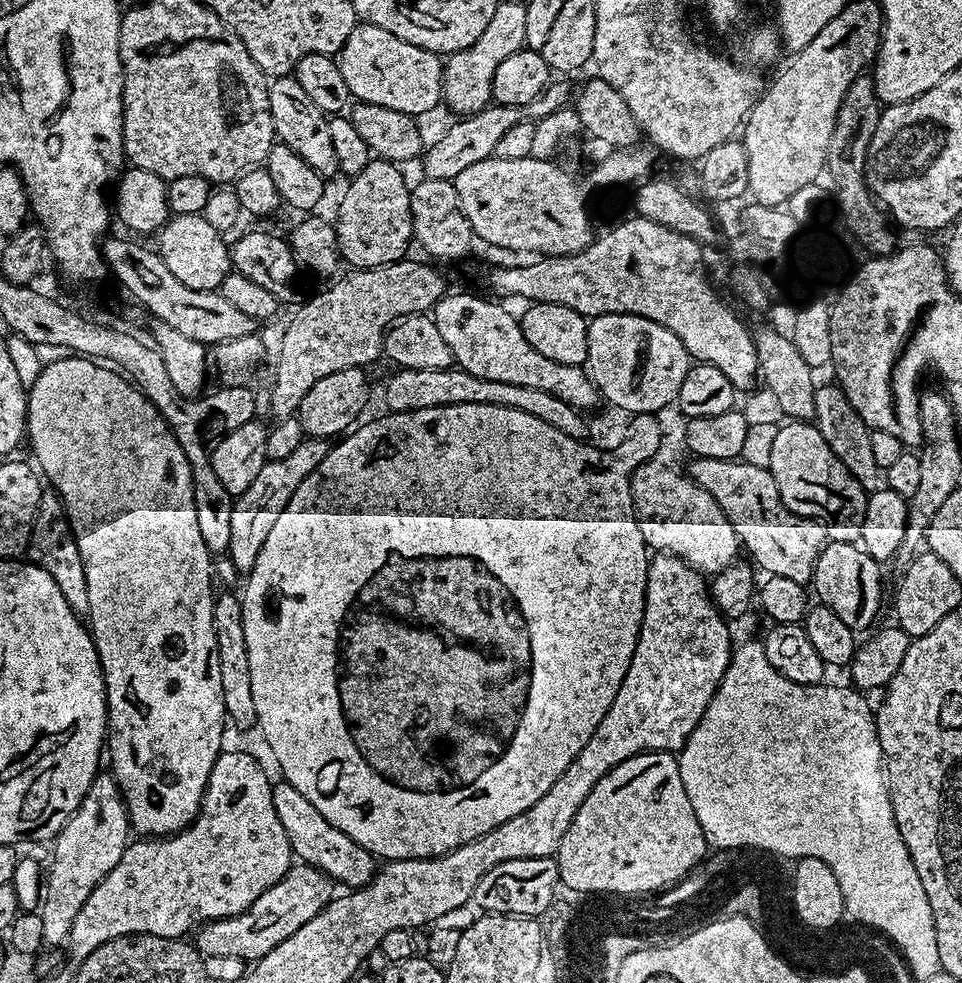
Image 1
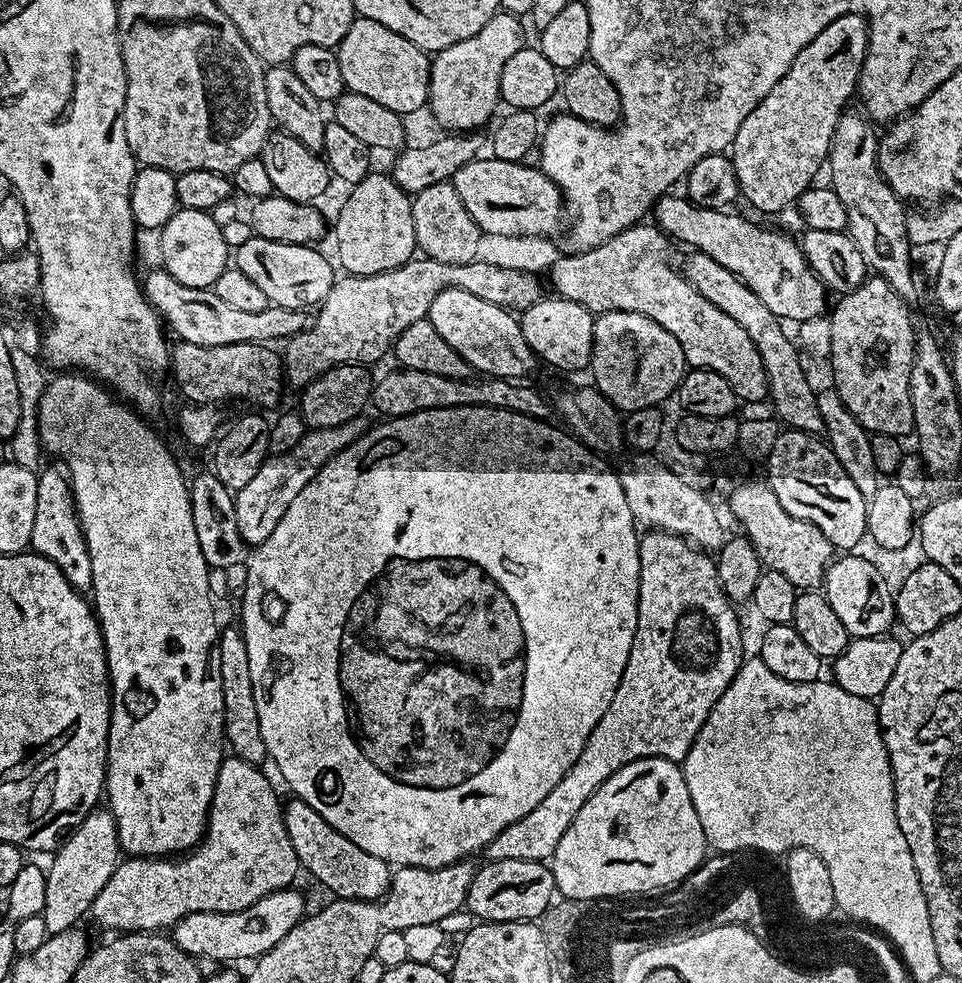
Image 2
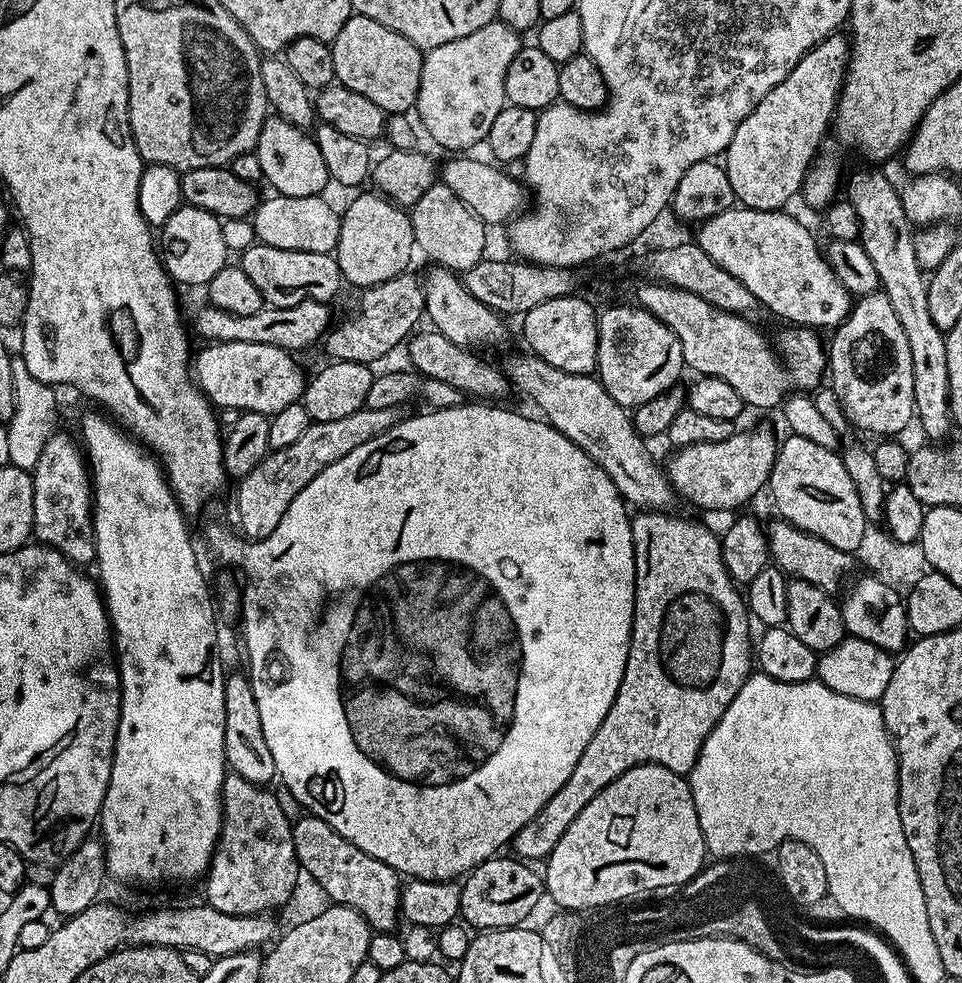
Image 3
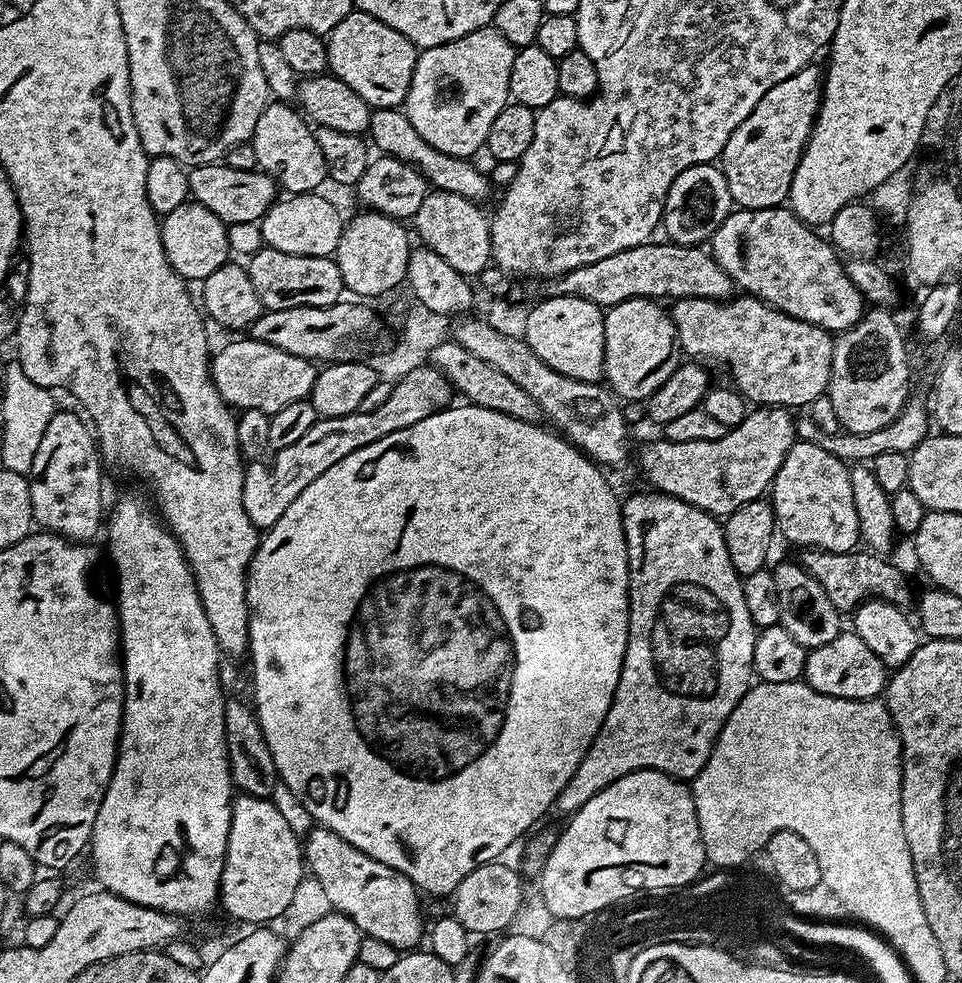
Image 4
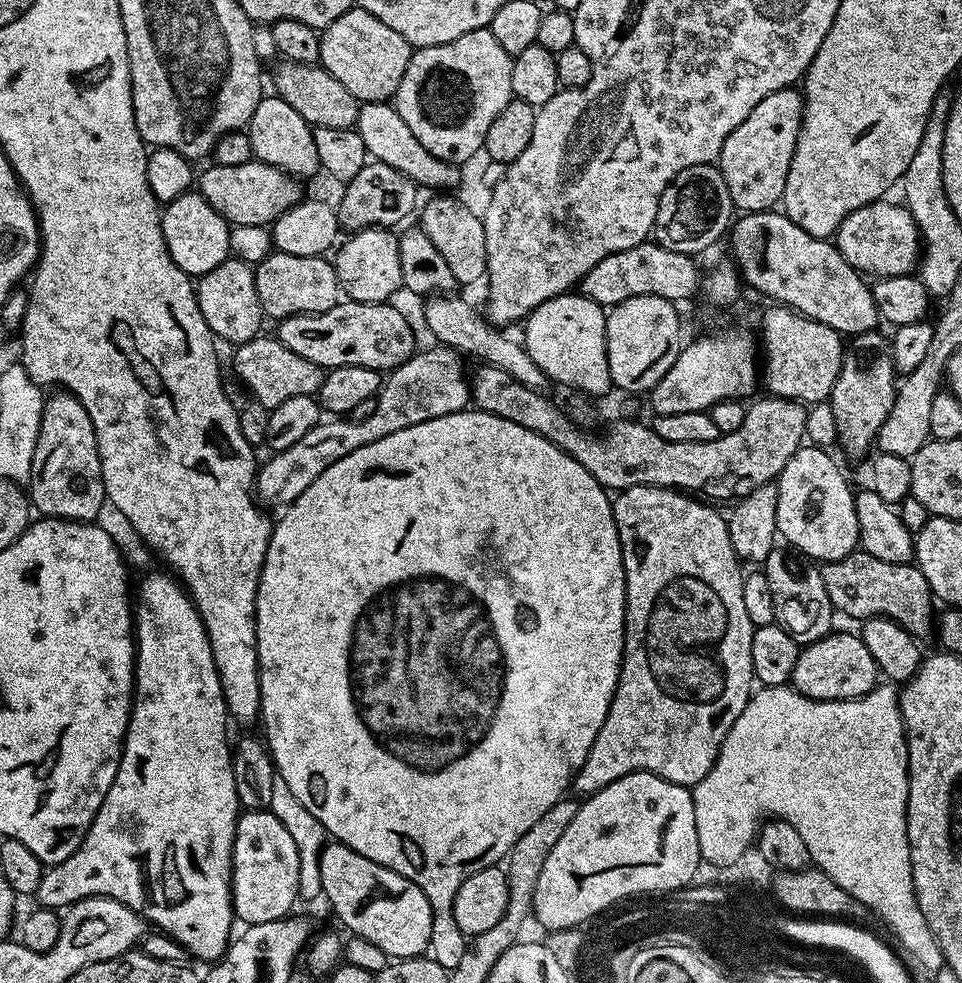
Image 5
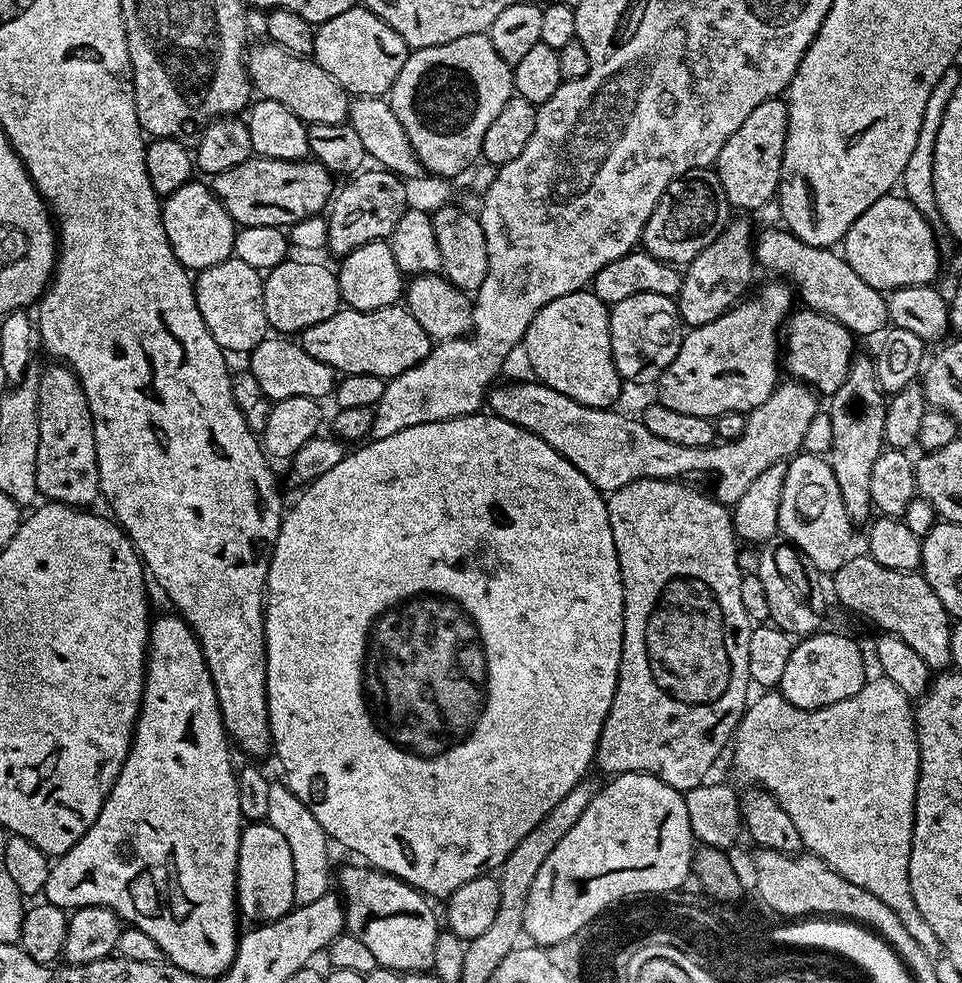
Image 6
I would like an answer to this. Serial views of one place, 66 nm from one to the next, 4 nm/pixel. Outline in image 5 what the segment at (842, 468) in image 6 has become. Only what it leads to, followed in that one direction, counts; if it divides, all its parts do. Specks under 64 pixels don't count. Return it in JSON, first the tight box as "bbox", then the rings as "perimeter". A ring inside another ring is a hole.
{"bbox":[830,330,898,456],"perimeter":[[[880,330],[864,332],[847,341],[842,370],[830,397],[839,447],[844,447],[852,456],[860,456],[868,447],[871,449],[875,445],[876,436],[894,405],[897,383],[898,373],[892,361],[892,350]]]}

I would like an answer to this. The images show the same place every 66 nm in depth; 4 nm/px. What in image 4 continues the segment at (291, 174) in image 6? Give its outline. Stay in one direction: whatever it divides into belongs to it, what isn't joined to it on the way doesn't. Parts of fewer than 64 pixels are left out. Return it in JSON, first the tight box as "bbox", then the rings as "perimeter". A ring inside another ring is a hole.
{"bbox":[188,163,278,224],"perimeter":[[[226,163],[203,164],[197,168],[189,167],[188,191],[195,203],[206,206],[224,224],[234,222],[259,222],[267,210],[278,199],[278,185],[271,176],[256,168],[234,170]]]}

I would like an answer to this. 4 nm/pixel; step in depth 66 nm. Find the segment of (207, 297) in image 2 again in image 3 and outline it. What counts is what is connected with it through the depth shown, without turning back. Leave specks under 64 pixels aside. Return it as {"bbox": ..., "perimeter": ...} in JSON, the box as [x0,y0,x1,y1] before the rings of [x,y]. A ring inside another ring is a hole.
{"bbox":[194,300,333,354],"perimeter":[[[307,300],[306,302],[298,302],[298,306],[282,306],[281,308],[265,306],[258,310],[258,314],[242,314],[241,316],[235,316],[221,308],[203,307],[196,312],[196,328],[194,324],[194,332],[195,335],[197,332],[204,339],[204,342],[219,342],[221,344],[226,342],[258,342],[266,346],[286,348],[293,354],[300,354],[303,348],[308,348],[311,344],[318,343],[319,345],[325,339],[330,325],[333,323],[332,312],[328,309],[331,307],[323,300]]]}

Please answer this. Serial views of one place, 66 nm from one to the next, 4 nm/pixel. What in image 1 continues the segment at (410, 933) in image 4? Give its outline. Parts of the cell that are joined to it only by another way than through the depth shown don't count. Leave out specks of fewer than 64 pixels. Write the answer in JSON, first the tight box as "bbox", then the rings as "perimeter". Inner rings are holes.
{"bbox":[272,783,378,890],"perimeter":[[[273,783],[272,797],[274,810],[278,810],[278,822],[282,822],[286,830],[286,838],[290,838],[292,854],[297,861],[309,864],[311,868],[316,868],[319,872],[324,872],[329,880],[337,885],[345,884],[343,887],[348,890],[362,888],[371,882],[378,871],[377,857],[367,852],[362,846],[358,846],[354,838],[342,834],[338,826],[326,822],[326,818],[322,818],[319,810],[302,794],[298,794],[298,790],[294,790],[292,784]]]}

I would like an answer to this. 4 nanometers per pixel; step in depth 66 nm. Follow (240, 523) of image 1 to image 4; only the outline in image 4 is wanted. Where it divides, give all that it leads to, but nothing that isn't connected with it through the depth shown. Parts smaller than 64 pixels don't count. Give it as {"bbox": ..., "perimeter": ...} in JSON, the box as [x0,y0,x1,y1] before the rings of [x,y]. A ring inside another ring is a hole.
{"bbox":[242,366,454,530],"perimeter":[[[423,366],[411,370],[400,381],[393,383],[389,398],[378,407],[378,410],[369,413],[351,412],[342,418],[317,419],[316,424],[310,426],[310,430],[306,430],[304,437],[298,438],[298,442],[293,442],[290,446],[282,446],[282,450],[272,452],[268,456],[270,457],[268,461],[264,458],[253,459],[245,467],[242,506],[250,522],[254,522],[258,530],[270,530],[275,524],[280,523],[286,510],[290,510],[290,502],[294,502],[298,494],[302,494],[306,486],[314,482],[314,478],[328,475],[331,468],[342,462],[342,458],[346,458],[346,454],[354,454],[354,450],[362,450],[362,446],[370,446],[370,442],[378,442],[378,438],[386,438],[386,434],[394,434],[394,430],[406,430],[406,426],[414,426],[414,422],[422,422],[422,418],[449,407],[453,403],[452,396],[454,397],[454,389],[447,378],[438,369]]]}

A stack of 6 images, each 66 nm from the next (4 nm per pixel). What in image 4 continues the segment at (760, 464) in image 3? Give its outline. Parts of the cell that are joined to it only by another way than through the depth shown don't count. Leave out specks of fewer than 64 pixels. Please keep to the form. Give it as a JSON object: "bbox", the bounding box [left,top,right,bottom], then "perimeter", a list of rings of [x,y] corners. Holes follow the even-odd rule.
{"bbox":[640,406,797,518],"perimeter":[[[756,406],[738,426],[730,428],[722,438],[714,438],[714,442],[670,442],[663,438],[650,441],[640,452],[640,472],[655,491],[678,498],[717,518],[727,518],[738,506],[761,499],[771,489],[772,479],[797,440],[796,420],[789,409]]]}

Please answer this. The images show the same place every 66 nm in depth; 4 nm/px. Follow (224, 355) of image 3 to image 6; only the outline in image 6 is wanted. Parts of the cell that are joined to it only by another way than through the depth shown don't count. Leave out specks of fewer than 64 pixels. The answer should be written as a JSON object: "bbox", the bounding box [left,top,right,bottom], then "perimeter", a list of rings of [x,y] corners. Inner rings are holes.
{"bbox":[251,338,338,402],"perimeter":[[[265,338],[251,353],[252,376],[260,383],[260,388],[268,400],[275,402],[286,398],[308,396],[317,402],[323,396],[331,397],[338,383],[338,374],[326,362],[310,358],[306,350],[292,338]],[[276,339],[276,340],[272,340]]]}

